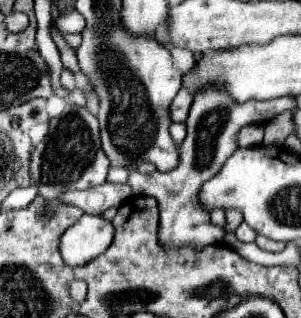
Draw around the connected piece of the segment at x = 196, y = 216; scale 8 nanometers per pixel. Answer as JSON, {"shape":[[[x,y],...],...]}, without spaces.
{"shape":[[[211,86],[211,90],[203,90],[203,94],[195,94],[189,118],[187,118],[187,136],[181,144],[181,160],[179,166],[171,172],[151,172],[151,174],[141,174],[137,168],[129,168],[129,186],[133,188],[135,196],[153,196],[159,202],[159,242],[161,246],[171,246],[171,248],[181,248],[181,246],[191,246],[195,250],[203,250],[209,244],[215,242],[223,242],[223,228],[213,226],[209,220],[209,212],[199,204],[197,194],[203,186],[205,180],[209,180],[211,176],[215,176],[215,172],[221,170],[223,162],[235,152],[237,148],[237,134],[243,126],[247,124],[239,124],[239,102],[235,102],[223,88]]]}

